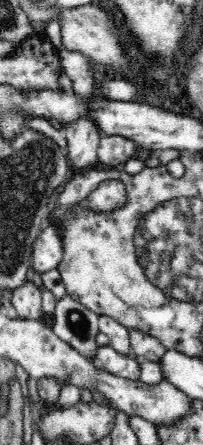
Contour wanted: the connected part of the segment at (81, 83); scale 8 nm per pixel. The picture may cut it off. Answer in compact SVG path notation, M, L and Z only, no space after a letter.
M66 49L59 50L58 55L61 58L61 68L72 78L72 91L81 98L98 95L98 82L90 68L95 62L78 52Z

